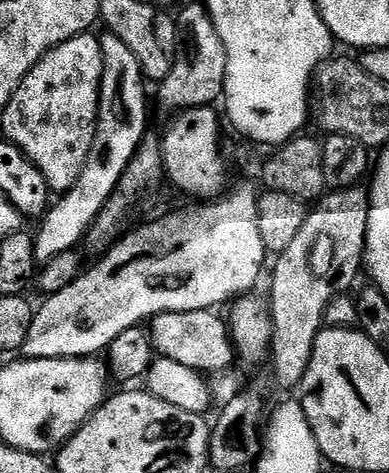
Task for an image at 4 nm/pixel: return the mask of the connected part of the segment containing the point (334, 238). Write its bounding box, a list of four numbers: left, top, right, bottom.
[269,187,371,389]

